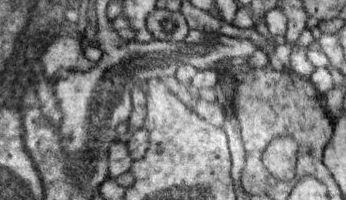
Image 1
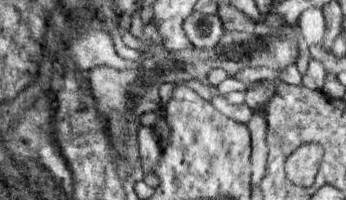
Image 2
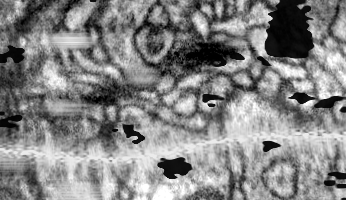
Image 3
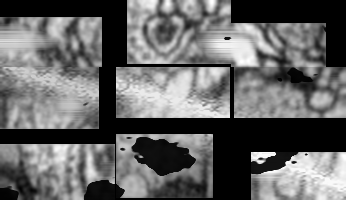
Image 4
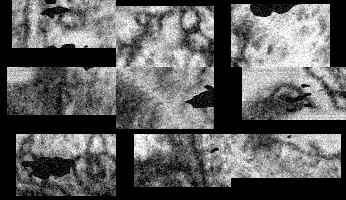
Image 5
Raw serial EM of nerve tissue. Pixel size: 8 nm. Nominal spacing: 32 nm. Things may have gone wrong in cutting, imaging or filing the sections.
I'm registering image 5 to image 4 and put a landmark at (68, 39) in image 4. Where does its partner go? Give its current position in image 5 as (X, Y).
(24, 155)

